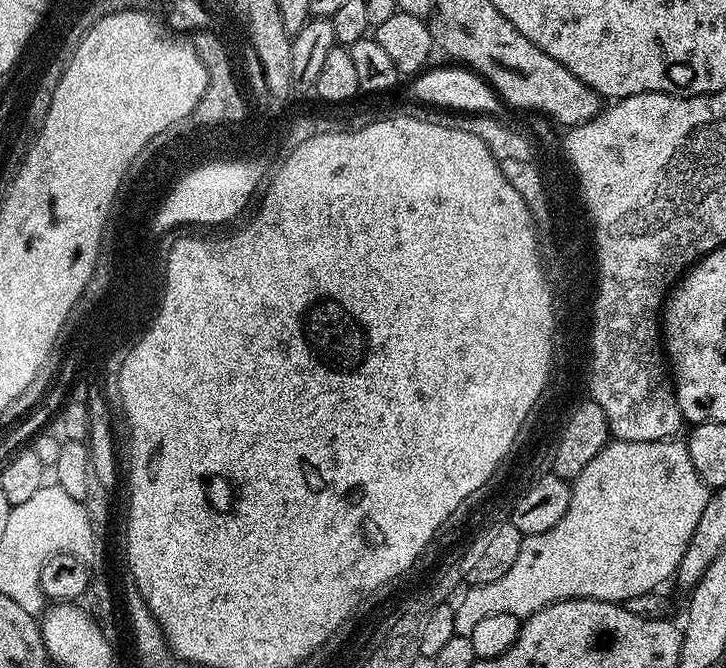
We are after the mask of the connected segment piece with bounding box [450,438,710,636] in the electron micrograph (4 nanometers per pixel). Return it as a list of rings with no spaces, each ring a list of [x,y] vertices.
[[[673,438],[659,440],[658,442],[626,442],[613,439],[605,444],[596,457],[586,465],[586,470],[578,474],[570,484],[570,506],[566,506],[566,514],[562,514],[562,522],[550,530],[546,530],[537,536],[526,536],[522,542],[522,550],[518,550],[518,559],[514,566],[498,578],[496,584],[477,584],[469,587],[468,593],[456,604],[456,613],[450,616],[452,631],[457,636],[471,636],[474,626],[487,618],[489,614],[514,614],[521,618],[532,616],[538,610],[542,610],[551,604],[557,604],[559,600],[611,600],[613,602],[627,602],[630,598],[638,598],[638,594],[655,592],[667,580],[671,581],[676,575],[678,566],[682,562],[682,556],[686,554],[686,546],[690,546],[690,538],[694,538],[694,529],[698,527],[698,518],[702,518],[702,510],[706,510],[706,502],[710,495],[710,489],[704,483],[704,479],[694,470],[694,462],[690,462],[687,443],[683,439]]]

